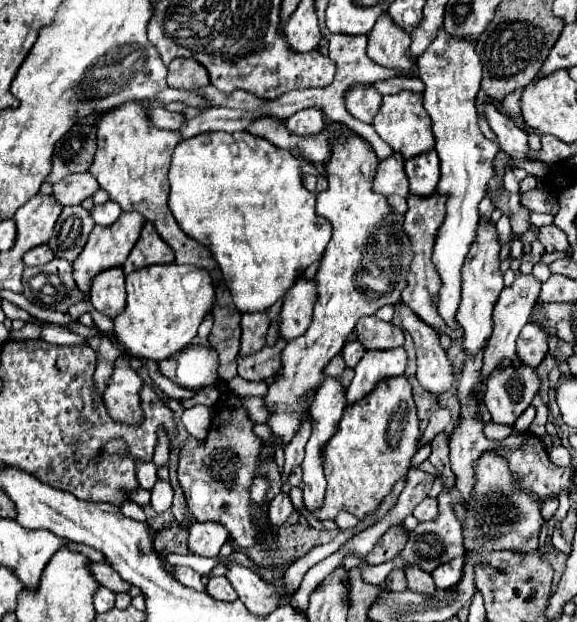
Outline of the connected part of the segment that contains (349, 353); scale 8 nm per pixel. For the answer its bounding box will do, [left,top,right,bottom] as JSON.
[341,341,365,369]

